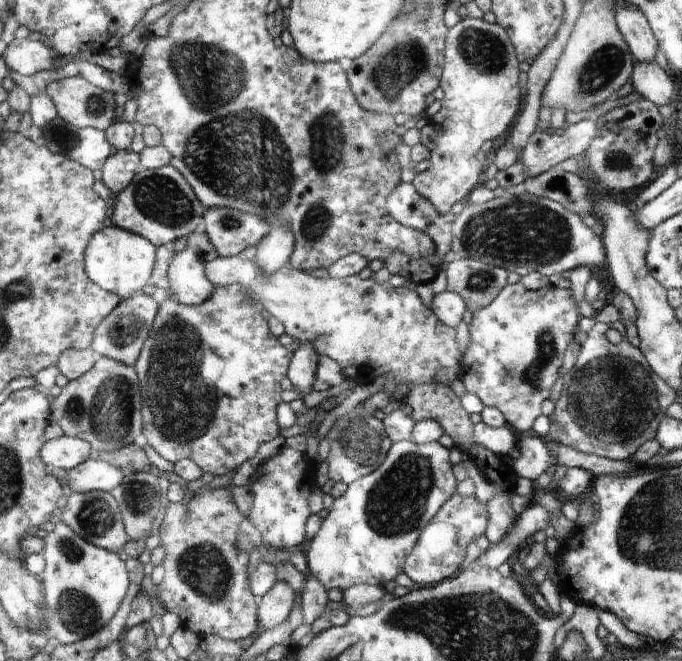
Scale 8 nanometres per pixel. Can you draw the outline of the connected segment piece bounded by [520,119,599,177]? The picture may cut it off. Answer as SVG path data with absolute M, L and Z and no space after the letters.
M589 119L568 126L562 134L553 134L551 130L542 131L538 128L526 144L520 159L521 166L527 168L528 177L534 177L578 154L581 160L589 143L597 135L599 125L597 121Z

